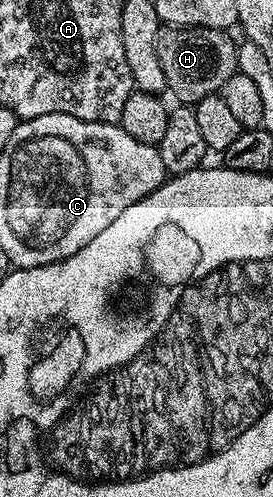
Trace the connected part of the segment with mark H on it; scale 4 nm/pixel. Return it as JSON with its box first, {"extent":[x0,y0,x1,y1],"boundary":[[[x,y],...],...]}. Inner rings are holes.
{"extent":[157,26,239,105],"boundary":[[[160,26],[157,33],[157,57],[159,67],[165,69],[165,81],[167,91],[175,94],[180,104],[194,105],[202,101],[205,97],[218,93],[229,81],[229,77],[237,74],[239,66],[239,53],[236,40],[230,39],[227,31],[218,31],[208,27],[168,27]]]}

